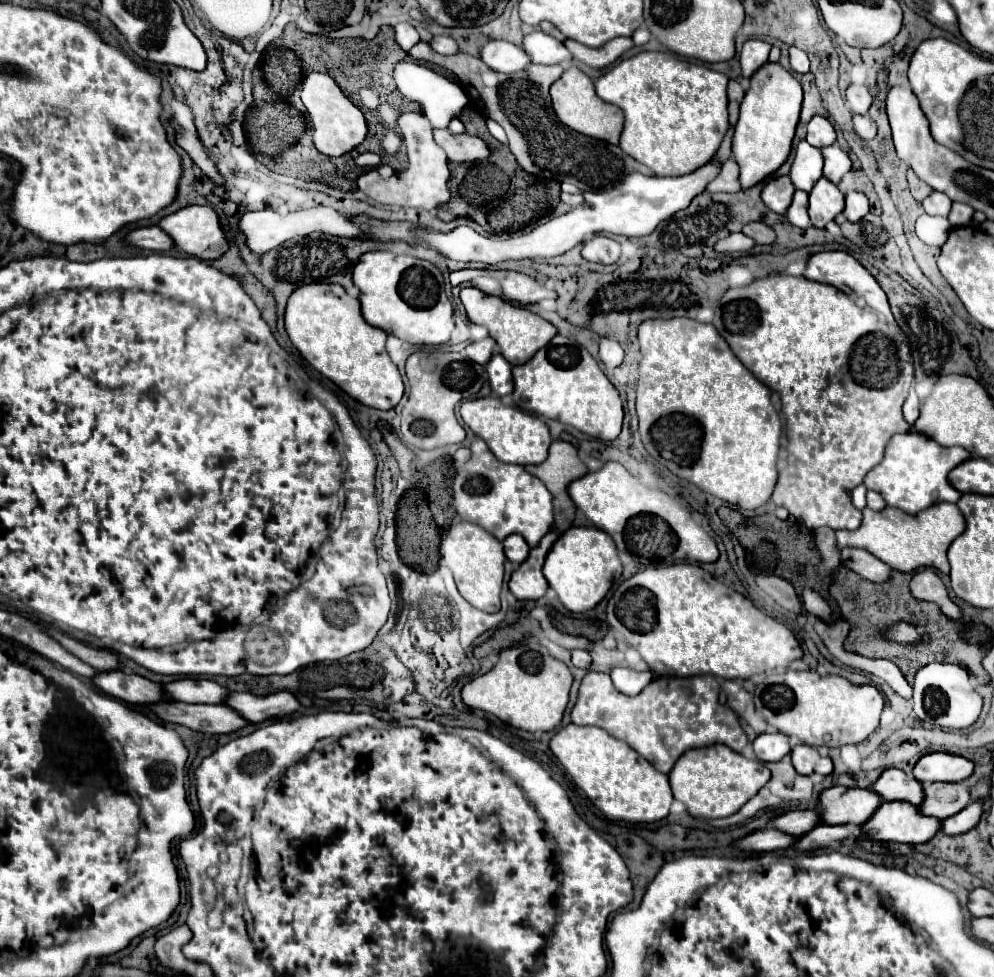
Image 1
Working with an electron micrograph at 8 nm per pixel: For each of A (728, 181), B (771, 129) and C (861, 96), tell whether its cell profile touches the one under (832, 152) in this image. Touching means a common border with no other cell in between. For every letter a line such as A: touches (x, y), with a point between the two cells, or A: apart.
A: apart
B: apart
C: apart

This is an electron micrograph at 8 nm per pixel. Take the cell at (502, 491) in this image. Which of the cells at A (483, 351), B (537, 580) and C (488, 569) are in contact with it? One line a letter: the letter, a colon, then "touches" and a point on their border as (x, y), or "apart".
A: apart
B: touches (542, 538)
C: touches (484, 528)

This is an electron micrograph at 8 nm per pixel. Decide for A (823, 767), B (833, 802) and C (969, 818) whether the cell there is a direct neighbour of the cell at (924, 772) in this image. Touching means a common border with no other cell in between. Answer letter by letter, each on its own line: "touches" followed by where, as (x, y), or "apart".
A: apart
B: apart
C: apart

